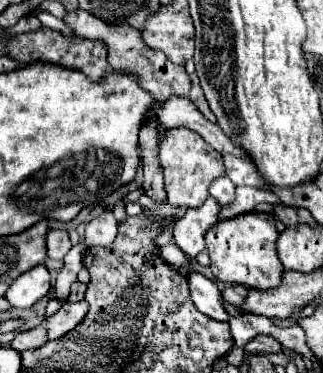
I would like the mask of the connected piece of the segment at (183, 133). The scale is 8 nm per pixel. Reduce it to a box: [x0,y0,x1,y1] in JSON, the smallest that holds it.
[161,128,225,208]

